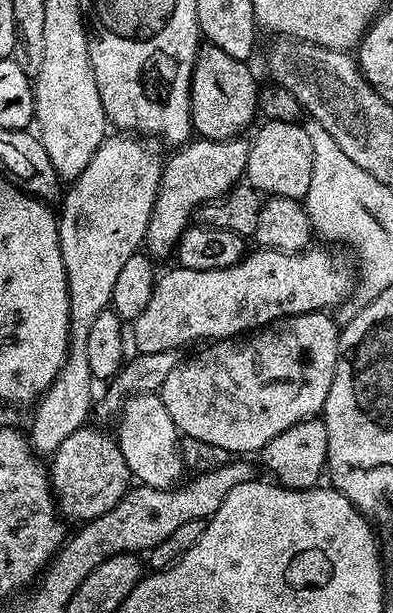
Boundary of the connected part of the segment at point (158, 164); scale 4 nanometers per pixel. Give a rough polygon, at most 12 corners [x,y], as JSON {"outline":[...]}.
{"outline":[[110,134],[60,200],[69,356],[27,438],[90,422],[87,336],[142,250],[163,166]]}

